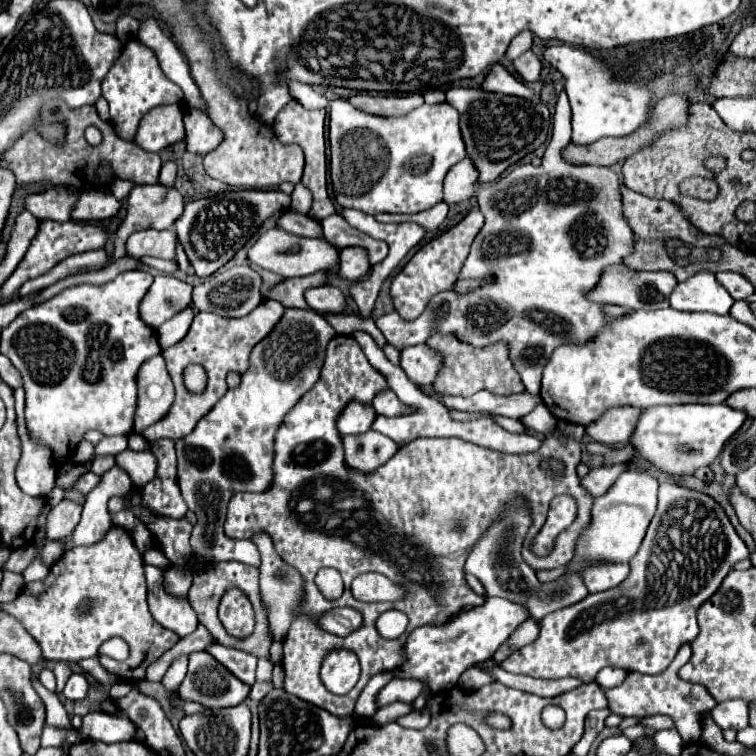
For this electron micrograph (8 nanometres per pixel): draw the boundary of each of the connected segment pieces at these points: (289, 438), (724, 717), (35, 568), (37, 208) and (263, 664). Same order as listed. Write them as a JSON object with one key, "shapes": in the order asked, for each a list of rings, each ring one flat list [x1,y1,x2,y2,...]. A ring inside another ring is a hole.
{"shapes":[[[337,335,327,347,319,385,299,399,299,405,291,409,275,435,275,485,267,493,235,493,229,501,225,521,225,535,229,539,251,539,267,533,279,557,303,575,307,591,305,609,293,621,283,643,285,691,339,717,351,715,359,693,375,673,393,671,403,665,403,647,415,627,443,625,463,605,483,605,485,597,467,585,463,565,473,543,499,517,499,509,507,499,525,495,535,513,535,523,523,547,523,559,535,571,557,569,569,563,575,555,577,539,591,523,593,495,581,487,581,479,577,477,575,467,581,461,581,445,571,437,565,437,565,445,555,437,545,437,539,451,525,455,495,453,457,437,423,437,399,447,383,467,371,473,349,469,343,459,337,417,347,403,359,401,371,405,375,395,385,389,389,389,387,379,367,363,359,343,351,335],[547,457,569,461,565,477,555,479,551,471,541,471,539,463],[557,495,577,497,577,521,567,533,557,535,549,555,539,557,531,551,531,541,547,519,549,501],[457,523,461,525,459,531,453,529],[321,567,333,567,343,577,345,591,335,601,325,599,313,581],[367,571,381,573,403,587,407,591,403,601,357,601,351,595,351,581],[333,607,357,609,363,615,361,627,347,637,337,637,319,629,305,615],[389,609,405,611,409,617,405,635,393,641,383,639,375,629,377,617],[331,649,349,649,361,663,361,679,343,697,331,695,319,677,321,663]],[[731,699,723,701,710,712,713,720,721,729,743,729,749,725,749,707,743,699]],[[39,559,32,561,29,567,25,569,25,573,23,573,25,583,29,583,29,581,41,581,47,575,49,575,49,567,41,563]],[[47,189,45,193,29,195,25,199,27,211,31,211,39,219,51,219,51,221,69,221,71,209,77,201,79,193,67,191,67,189]],[[259,659,258,668,256,670,257,680,271,681,272,680,272,670,273,670,272,663,264,659]]]}

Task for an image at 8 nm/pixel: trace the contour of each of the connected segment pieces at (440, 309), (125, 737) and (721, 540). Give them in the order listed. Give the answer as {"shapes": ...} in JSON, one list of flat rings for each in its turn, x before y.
{"shapes":[[[561,91,555,115,553,115,553,135,547,145,549,151,543,155,543,165,517,165,507,177,501,177,493,185,477,185,471,179,471,189,465,189,461,197,447,199,447,203,461,203,463,199,475,197,481,213,485,215,483,231,475,237,471,253,461,269,459,279,481,279,487,273,495,273,495,283,487,283,481,289,457,295,453,289,447,289,435,299,419,317,407,322,399,313,389,313,379,317,375,323,383,331,385,339,399,351,405,347,421,345,431,333,459,333,463,341,475,347,485,347,495,341,507,341,511,347,511,361,519,369,519,375,529,393,539,393,541,373,547,365,551,353,559,345,581,345,591,341,609,321,603,313,603,305,587,299,587,293,599,283,603,271,609,265,623,263,623,257,633,253,635,235,623,217,623,195,619,175,609,167,595,165,573,165,563,159,563,151,571,141,571,107,567,93]],[[101,711,87,713,83,717,83,727,79,729,83,739,119,743,135,739,135,725,123,715,107,715]],[[661,483,657,513,651,519,639,551,629,563,629,577,613,589,591,593,583,601,543,617,539,639,511,653,501,663,501,669,541,679,577,677,583,683,591,683,603,667,619,667,649,675,661,673,675,659,679,647,683,643,691,643,697,637,697,609,707,601,707,597,711,597,719,589,733,565,747,557,747,545,735,533,723,507,715,499,675,483]]]}

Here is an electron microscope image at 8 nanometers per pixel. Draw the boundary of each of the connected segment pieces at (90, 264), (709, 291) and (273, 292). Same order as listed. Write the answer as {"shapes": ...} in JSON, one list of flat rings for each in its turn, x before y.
{"shapes":[[[87,251,87,253,79,253,79,255,71,255,67,257,67,261,61,261,55,269,51,269,49,273,41,275,39,279,27,281,21,289,19,289,19,297,25,297,33,291,41,291,47,289,49,285,79,275,79,273,89,273,89,271,101,271,107,267,107,253,105,251]],[[699,271,689,279,677,283,671,293,671,307,677,311,709,311,727,315,733,305,733,297,709,271]],[[319,271,319,273,313,273,309,277,297,277,297,279,285,279,281,283,277,283,275,287,271,287,267,291,267,299,275,299,279,301,283,307,293,307,293,309,307,309,307,311,313,311,307,303,305,303,305,297,303,293,309,289,309,287,321,287,327,283,327,271]]]}

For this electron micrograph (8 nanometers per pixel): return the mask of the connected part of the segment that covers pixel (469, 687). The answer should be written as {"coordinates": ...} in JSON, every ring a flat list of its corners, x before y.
{"coordinates":[[469,667,463,673,463,689,465,691,475,691,475,689,479,689,483,685,489,685,489,683,495,683,495,679,491,679,489,671,481,671,477,667]]}

